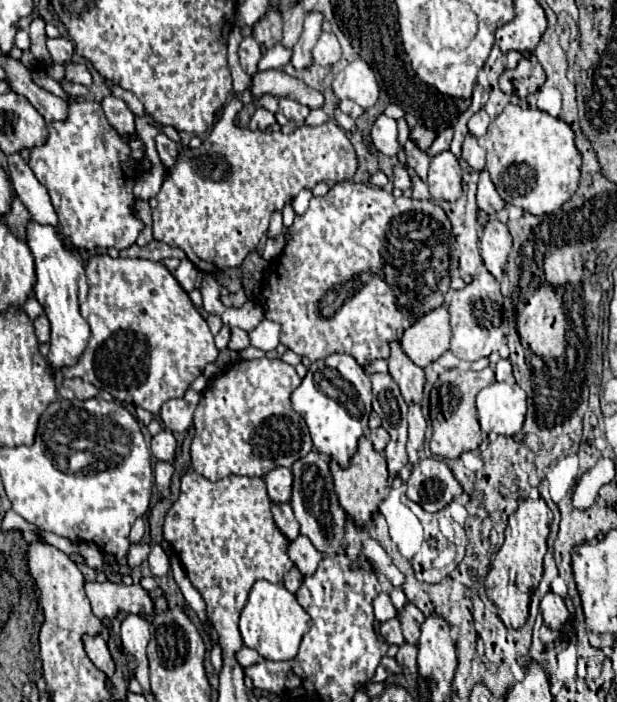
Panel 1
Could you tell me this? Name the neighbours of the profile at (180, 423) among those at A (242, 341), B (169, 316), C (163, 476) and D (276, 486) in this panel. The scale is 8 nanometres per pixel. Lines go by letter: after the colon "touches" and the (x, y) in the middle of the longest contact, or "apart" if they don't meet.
A: apart
B: touches (172, 399)
C: apart
D: apart

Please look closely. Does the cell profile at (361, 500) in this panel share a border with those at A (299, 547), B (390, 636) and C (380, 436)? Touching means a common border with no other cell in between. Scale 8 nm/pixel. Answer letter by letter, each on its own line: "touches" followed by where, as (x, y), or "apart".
A: apart
B: apart
C: touches (373, 445)

